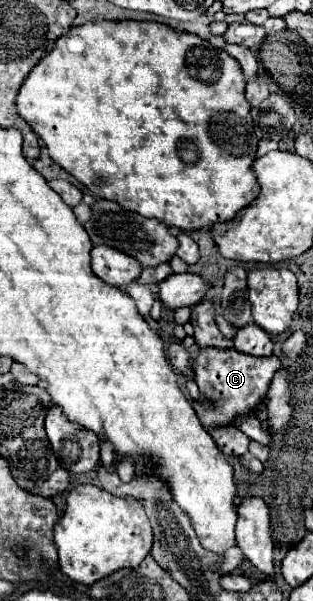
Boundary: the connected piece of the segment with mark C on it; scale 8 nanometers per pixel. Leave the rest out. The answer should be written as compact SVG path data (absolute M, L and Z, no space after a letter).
M203 347L199 355L193 359L193 373L199 391L209 401L209 405L203 405L201 401L191 401L203 427L207 431L213 431L231 425L241 415L255 415L257 407L265 401L269 383L279 367L281 367L281 359L277 355L253 357L247 353L239 353L233 347L231 349Z

